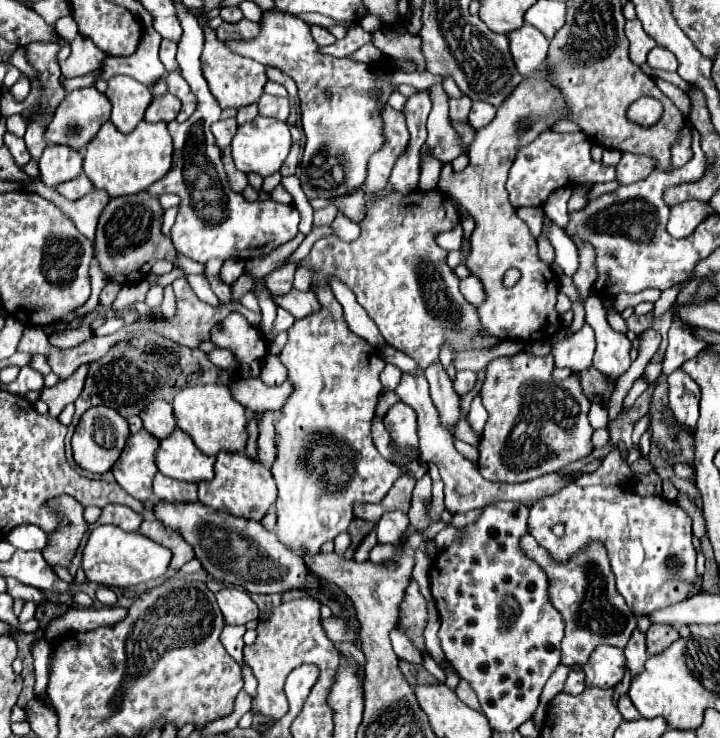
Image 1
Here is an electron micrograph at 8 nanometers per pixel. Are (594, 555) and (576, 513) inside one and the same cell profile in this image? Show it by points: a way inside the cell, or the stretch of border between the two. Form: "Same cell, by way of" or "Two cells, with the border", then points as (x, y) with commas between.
Two cells, with the border (554, 561), (556, 564), (568, 563), (574, 556), (582, 553), (591, 543), (599, 542), (603, 545), (604, 550), (607, 550), (617, 588)

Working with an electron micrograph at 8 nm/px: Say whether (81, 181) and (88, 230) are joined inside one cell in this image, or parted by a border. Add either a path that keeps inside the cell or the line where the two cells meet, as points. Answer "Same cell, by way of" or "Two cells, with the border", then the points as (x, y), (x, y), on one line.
Two cells, with the border (55, 188), (65, 199), (71, 201), (82, 199), (91, 191), (94, 191), (94, 189)

